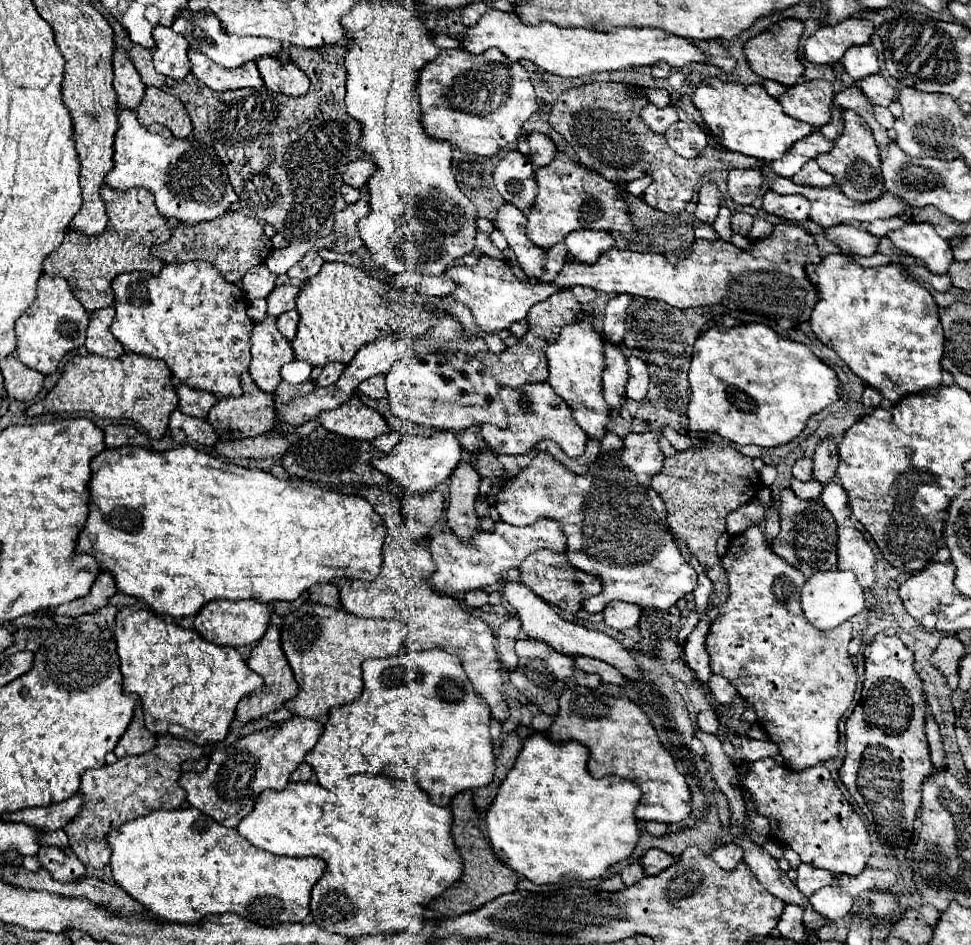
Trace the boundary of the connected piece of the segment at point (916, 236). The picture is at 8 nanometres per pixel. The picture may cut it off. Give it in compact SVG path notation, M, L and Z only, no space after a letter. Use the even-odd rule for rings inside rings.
M907 222L903 228L891 230L887 238L905 254L917 258L917 262L933 274L947 274L953 262L951 246L929 222Z

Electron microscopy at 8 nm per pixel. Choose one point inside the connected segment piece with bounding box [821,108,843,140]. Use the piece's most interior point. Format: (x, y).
(832, 130)

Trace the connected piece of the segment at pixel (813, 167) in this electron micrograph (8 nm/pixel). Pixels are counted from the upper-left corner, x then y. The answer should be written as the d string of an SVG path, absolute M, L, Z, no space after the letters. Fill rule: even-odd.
M809 160L793 178L791 178L795 184L801 184L801 186L811 186L811 188L825 188L825 186L833 186L833 176L823 172L815 160Z

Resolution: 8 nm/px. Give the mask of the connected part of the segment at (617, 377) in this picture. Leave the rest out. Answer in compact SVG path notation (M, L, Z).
M605 344L605 372L603 372L603 396L605 402L613 410L621 410L621 406L627 402L625 394L625 382L627 382L627 364L625 354L619 348L613 348L611 344Z

